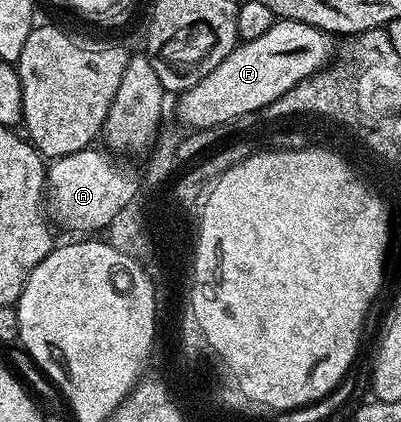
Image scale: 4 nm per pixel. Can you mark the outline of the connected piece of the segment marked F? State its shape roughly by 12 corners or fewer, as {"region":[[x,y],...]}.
{"region":[[280,18],[176,110],[192,130],[262,112],[334,58],[333,35]]}

